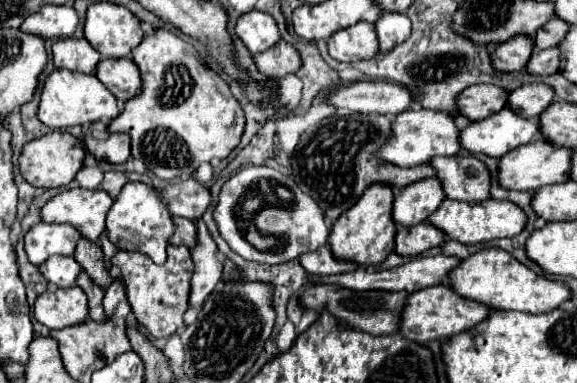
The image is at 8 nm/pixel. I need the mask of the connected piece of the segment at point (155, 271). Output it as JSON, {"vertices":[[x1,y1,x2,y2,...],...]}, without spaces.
{"vertices":[[167,246,167,262,163,266,153,264,145,254,135,252,117,252,111,258,111,264,119,268,119,276,125,284,127,300,131,304,131,312,137,322,153,336,153,338,169,338,177,330,181,330,183,314,187,310,189,300,189,278,193,272,193,262,189,256,189,248,185,246]]}

